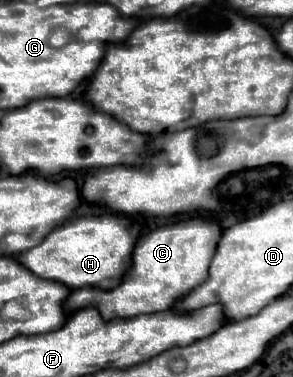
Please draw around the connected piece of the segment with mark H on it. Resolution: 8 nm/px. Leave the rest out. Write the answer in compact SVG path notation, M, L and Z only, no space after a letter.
M119 214L81 216L69 219L65 224L57 226L57 230L51 230L41 244L33 246L27 252L21 252L17 260L23 266L29 266L29 270L33 270L33 274L39 278L61 282L69 288L113 288L121 282L129 266L137 236L139 224L133 218Z

